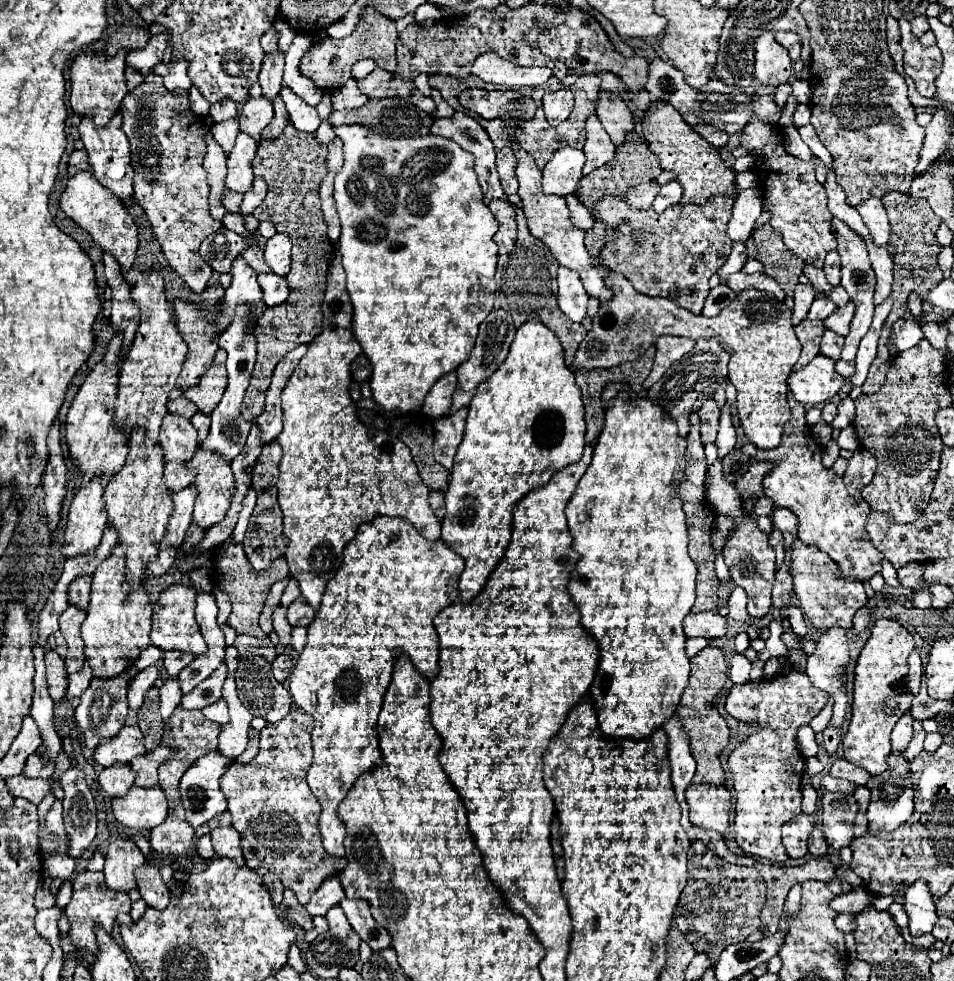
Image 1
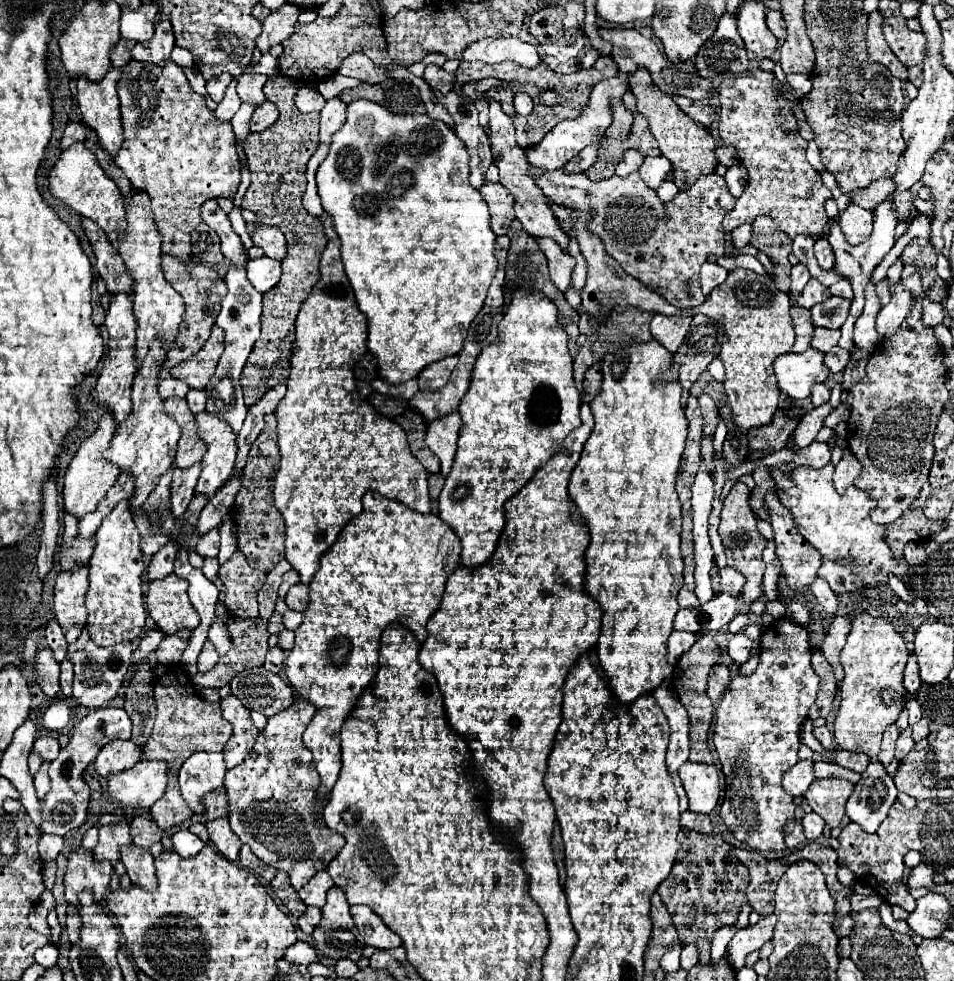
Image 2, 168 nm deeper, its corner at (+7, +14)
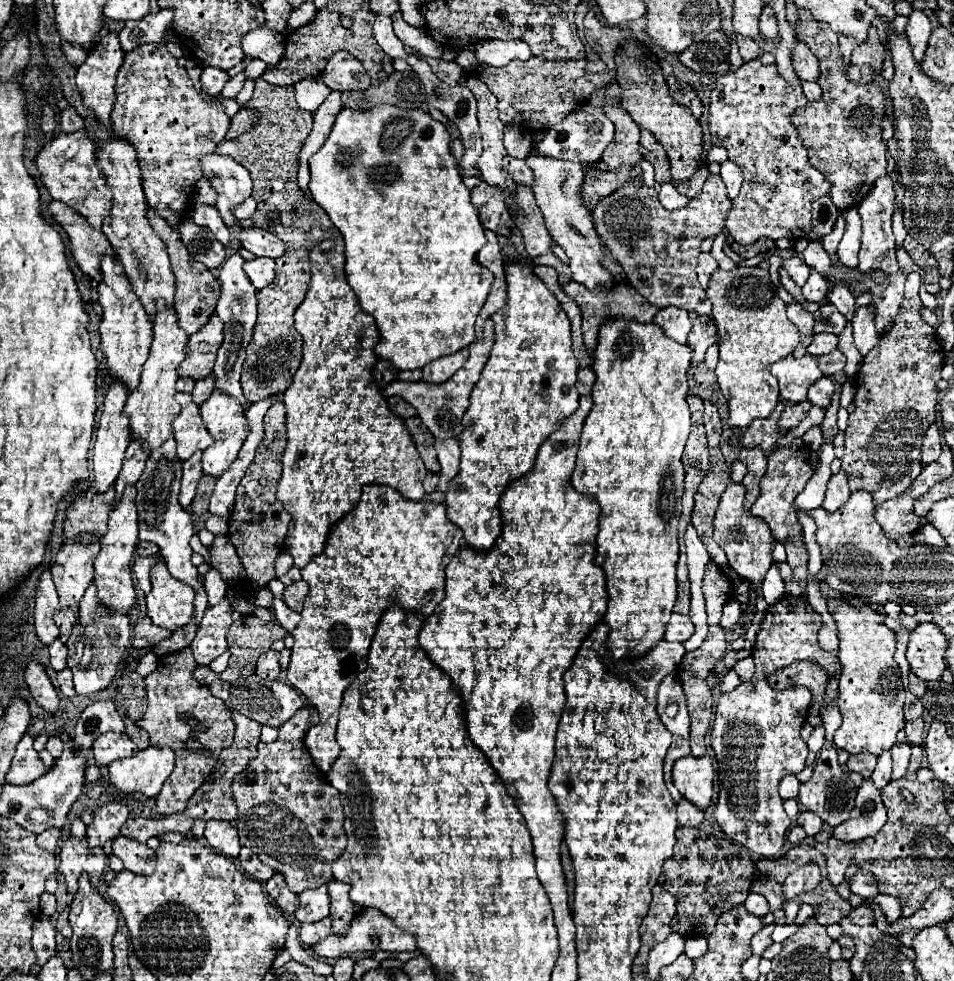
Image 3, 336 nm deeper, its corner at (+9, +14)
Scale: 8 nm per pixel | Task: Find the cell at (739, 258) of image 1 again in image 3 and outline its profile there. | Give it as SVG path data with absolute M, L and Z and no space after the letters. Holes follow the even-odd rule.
M759 60L745 62L735 72L729 72L721 76L715 82L715 88L711 92L711 106L709 106L709 132L713 146L723 146L729 150L729 160L733 160L737 166L741 166L745 182L739 192L739 196L733 200L733 208L725 220L725 228L739 244L753 244L759 238L805 238L811 232L811 206L817 198L827 196L831 190L831 182L823 178L821 172L817 172L809 160L807 150L799 140L797 128L789 122L789 116L793 110L803 106L807 102L801 82L789 84L785 82L775 64L763 66Z

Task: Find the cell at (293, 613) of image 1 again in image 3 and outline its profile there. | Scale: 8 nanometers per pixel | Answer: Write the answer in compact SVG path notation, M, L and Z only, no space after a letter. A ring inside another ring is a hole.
M305 580L293 582L291 586L285 588L285 592L283 592L283 602L285 602L291 610L301 612L301 610L303 610L303 602L305 602L307 592L309 592L309 584L307 584Z

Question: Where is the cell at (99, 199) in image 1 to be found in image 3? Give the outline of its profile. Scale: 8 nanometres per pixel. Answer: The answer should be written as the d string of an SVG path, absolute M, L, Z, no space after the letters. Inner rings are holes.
M85 130L75 134L59 134L51 144L43 146L39 156L35 158L37 170L41 174L41 182L47 186L53 200L61 200L73 210L77 210L93 228L101 230L105 216L111 212L113 194L107 186L107 178L97 166L95 144L87 138Z

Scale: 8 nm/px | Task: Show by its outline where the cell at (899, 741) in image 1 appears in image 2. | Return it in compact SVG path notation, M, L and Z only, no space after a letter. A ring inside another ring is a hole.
M889 726L887 732L883 734L883 744L881 744L881 752L877 756L877 760L887 768L891 762L893 762L893 754L895 754L895 740L897 740L899 732L897 732L897 726Z

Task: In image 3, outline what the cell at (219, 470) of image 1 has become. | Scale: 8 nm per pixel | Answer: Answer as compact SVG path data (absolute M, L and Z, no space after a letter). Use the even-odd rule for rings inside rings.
M213 392L203 404L201 404L201 418L209 430L209 434L215 438L215 442L203 452L203 474L219 478L223 474L223 470L227 470L231 466L231 462L237 458L249 430L247 430L247 418L243 408L239 406L239 402L235 402L235 398Z

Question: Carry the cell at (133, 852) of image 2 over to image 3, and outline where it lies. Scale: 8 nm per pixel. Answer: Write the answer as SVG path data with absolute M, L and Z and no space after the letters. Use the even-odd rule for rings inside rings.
M119 836L113 840L113 854L119 856L125 864L125 870L131 870L133 874L149 876L157 864L155 852L147 844L135 842L125 836Z

